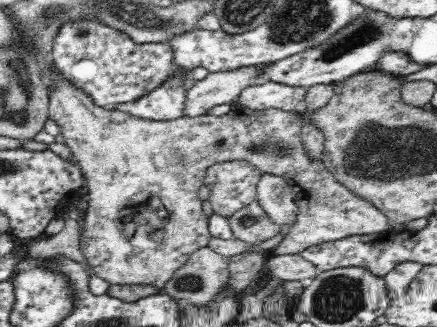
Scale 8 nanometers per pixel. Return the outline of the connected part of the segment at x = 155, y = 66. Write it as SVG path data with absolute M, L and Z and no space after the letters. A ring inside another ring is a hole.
M77 19L61 26L53 40L49 67L105 108L140 100L177 72L169 43L135 43L127 34L97 19Z

